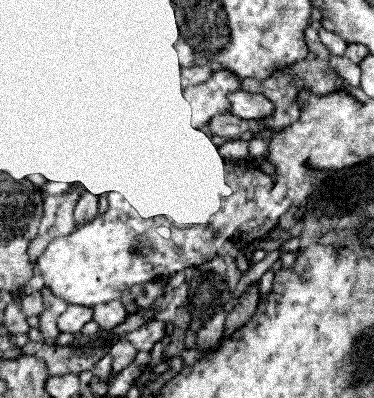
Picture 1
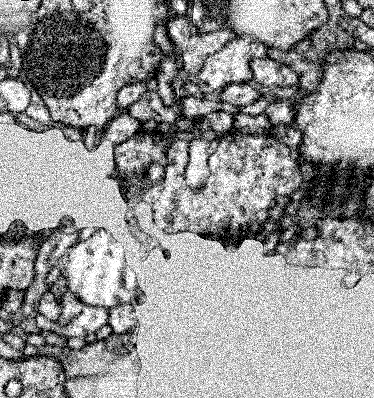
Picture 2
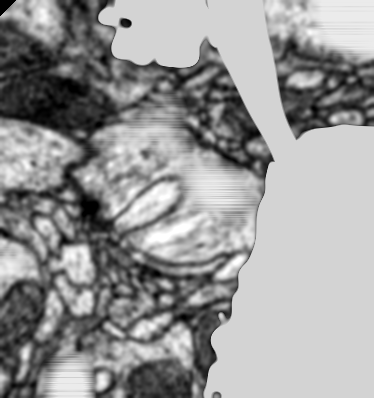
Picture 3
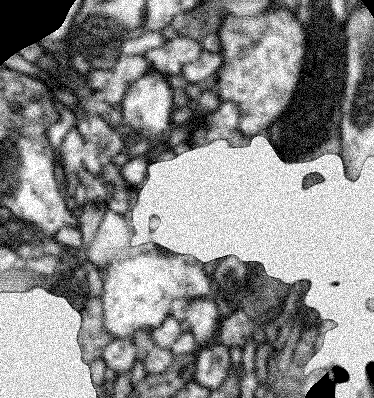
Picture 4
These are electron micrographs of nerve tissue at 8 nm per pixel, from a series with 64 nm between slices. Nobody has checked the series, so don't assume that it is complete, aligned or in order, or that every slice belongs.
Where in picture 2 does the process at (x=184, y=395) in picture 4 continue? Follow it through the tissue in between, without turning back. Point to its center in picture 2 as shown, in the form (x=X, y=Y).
(x=82, y=392)

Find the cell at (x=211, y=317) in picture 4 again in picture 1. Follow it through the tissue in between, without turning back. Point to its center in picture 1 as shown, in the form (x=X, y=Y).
(x=109, y=314)

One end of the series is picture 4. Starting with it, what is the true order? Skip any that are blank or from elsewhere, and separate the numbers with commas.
4, 3, 1, 2

